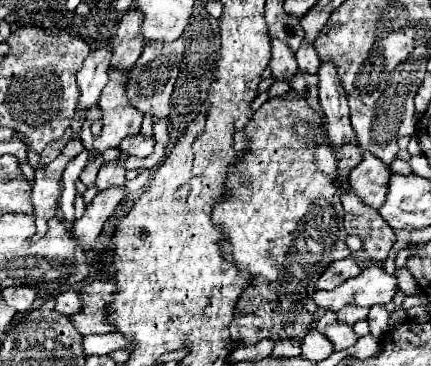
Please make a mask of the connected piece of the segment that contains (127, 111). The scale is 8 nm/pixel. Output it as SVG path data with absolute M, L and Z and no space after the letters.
M111 69L109 77L109 83L99 97L105 125L101 135L95 139L95 155L103 153L107 147L119 147L119 143L129 135L137 135L143 121L141 111L137 111L125 95L129 71Z

